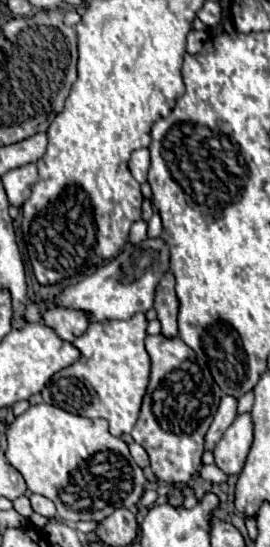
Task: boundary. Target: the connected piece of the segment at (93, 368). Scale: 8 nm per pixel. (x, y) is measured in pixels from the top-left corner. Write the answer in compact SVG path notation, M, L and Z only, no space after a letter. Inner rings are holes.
M134 314L128 320L90 324L88 330L72 342L80 350L80 358L50 378L42 390L44 402L58 406L70 414L104 418L110 424L112 436L130 432L136 424L150 374L150 358L144 350L144 338L144 314Z

